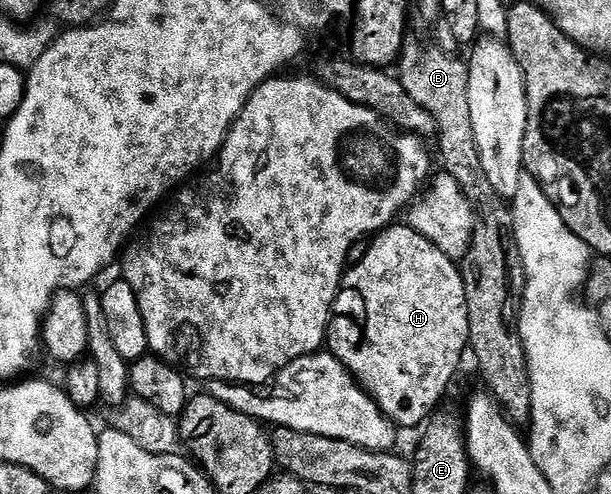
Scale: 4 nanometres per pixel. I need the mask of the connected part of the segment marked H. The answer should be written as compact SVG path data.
M395 223L382 230L370 242L368 254L359 263L350 266L344 272L342 286L339 294L335 296L331 321L327 325L325 345L332 355L352 373L355 380L371 394L371 397L379 404L381 412L389 420L394 421L396 426L403 427L403 425L419 424L422 426L436 412L435 404L446 395L447 388L450 387L451 380L454 379L455 372L458 371L459 364L463 361L463 352L465 354L468 352L469 339L469 315L466 313L465 287L460 266L454 260L446 257L425 235L418 234L406 223Z

